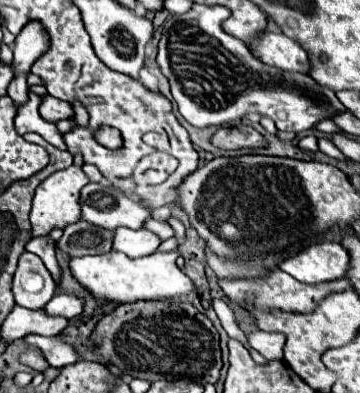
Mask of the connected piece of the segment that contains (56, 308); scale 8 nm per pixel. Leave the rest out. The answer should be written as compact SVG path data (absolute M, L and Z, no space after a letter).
M54 295L42 311L50 317L60 315L60 317L70 319L70 317L76 317L82 313L82 301L74 295Z

